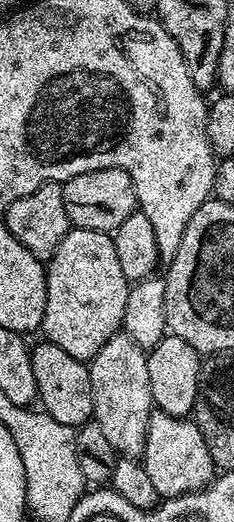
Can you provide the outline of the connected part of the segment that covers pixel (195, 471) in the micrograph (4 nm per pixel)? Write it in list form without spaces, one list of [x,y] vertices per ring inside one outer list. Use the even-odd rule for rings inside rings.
[[[153,409],[142,461],[161,499],[197,493],[214,478],[212,453],[206,448],[206,440],[191,417],[179,418]]]

